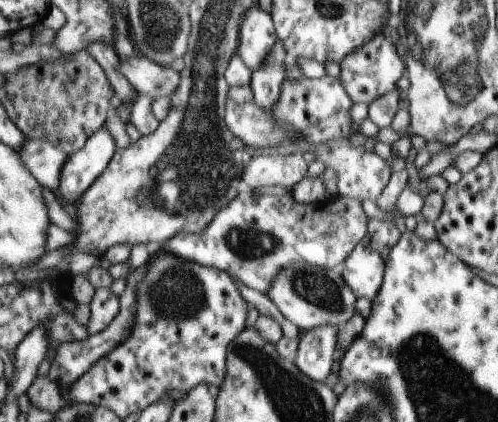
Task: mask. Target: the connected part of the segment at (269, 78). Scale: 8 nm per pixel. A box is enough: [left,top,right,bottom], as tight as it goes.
[252,40,289,111]

